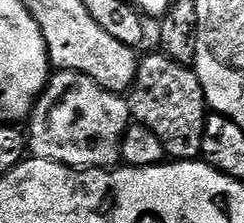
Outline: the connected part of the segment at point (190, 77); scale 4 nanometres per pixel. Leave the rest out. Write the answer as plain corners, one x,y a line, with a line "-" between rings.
164,53
149,55
137,65
137,76
127,92
130,116
145,123
159,141
163,141
166,156
173,161
193,161
200,156
203,129
207,118
207,104
203,85
196,70
184,63
176,63

